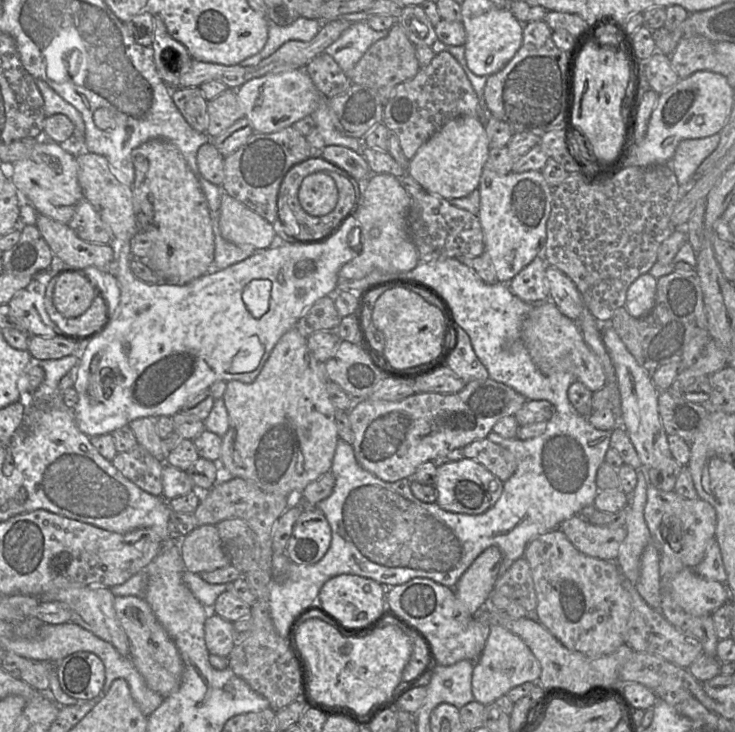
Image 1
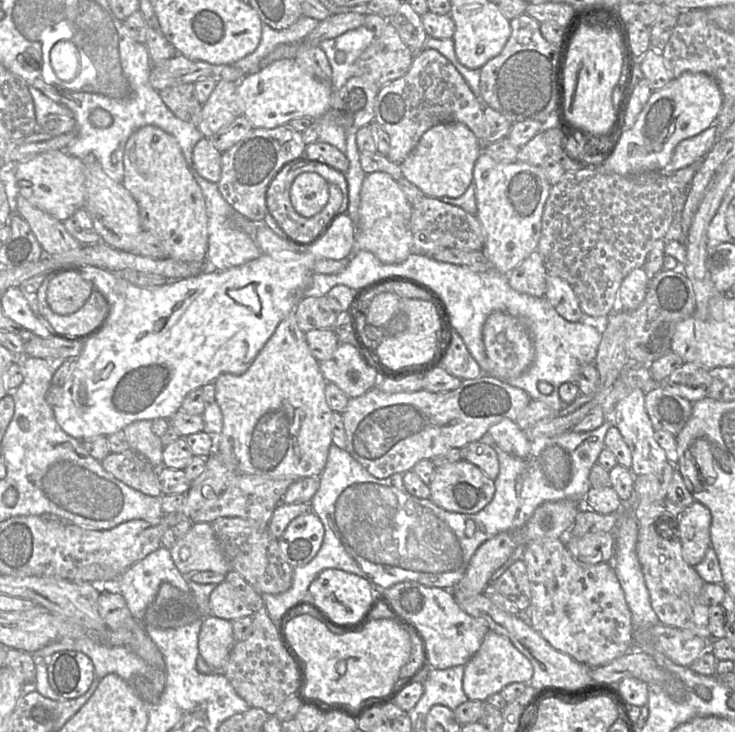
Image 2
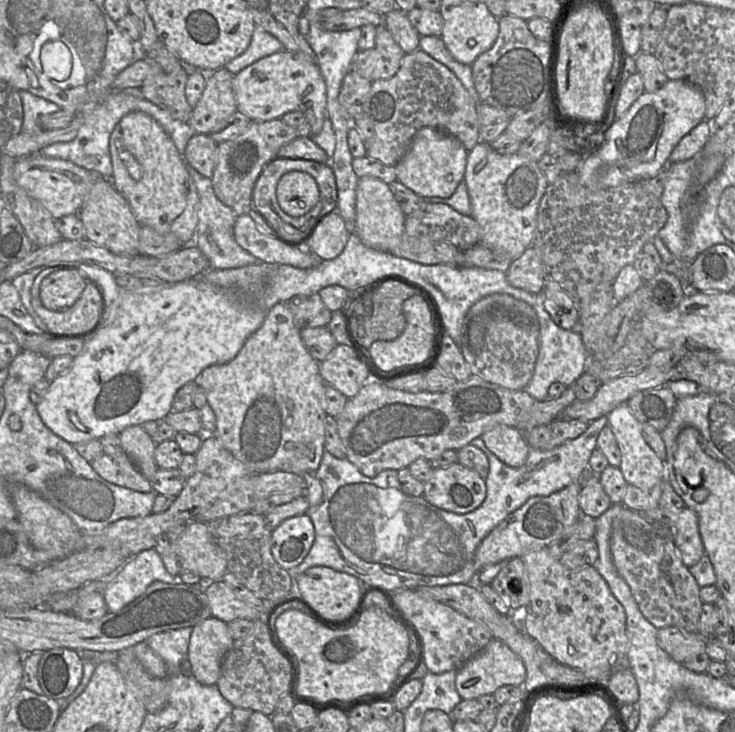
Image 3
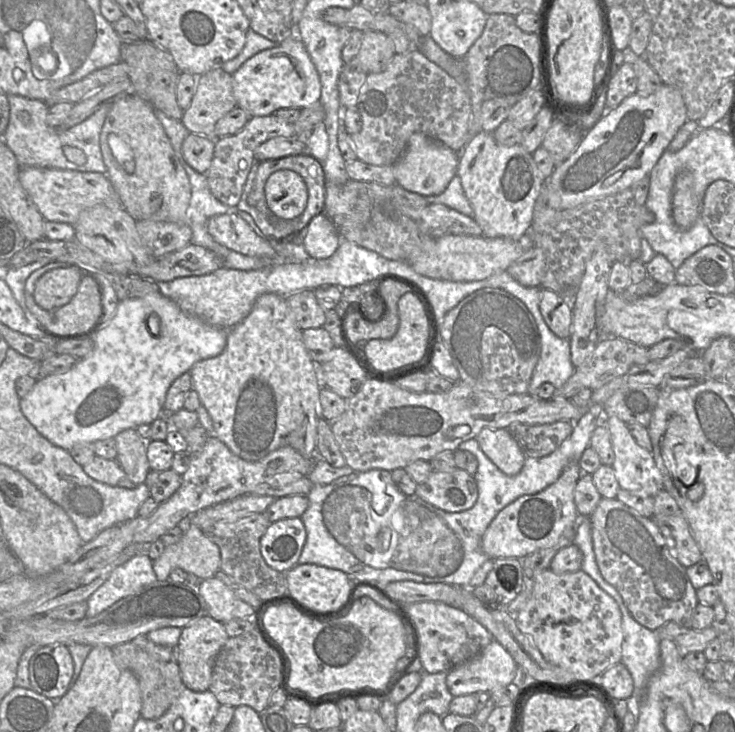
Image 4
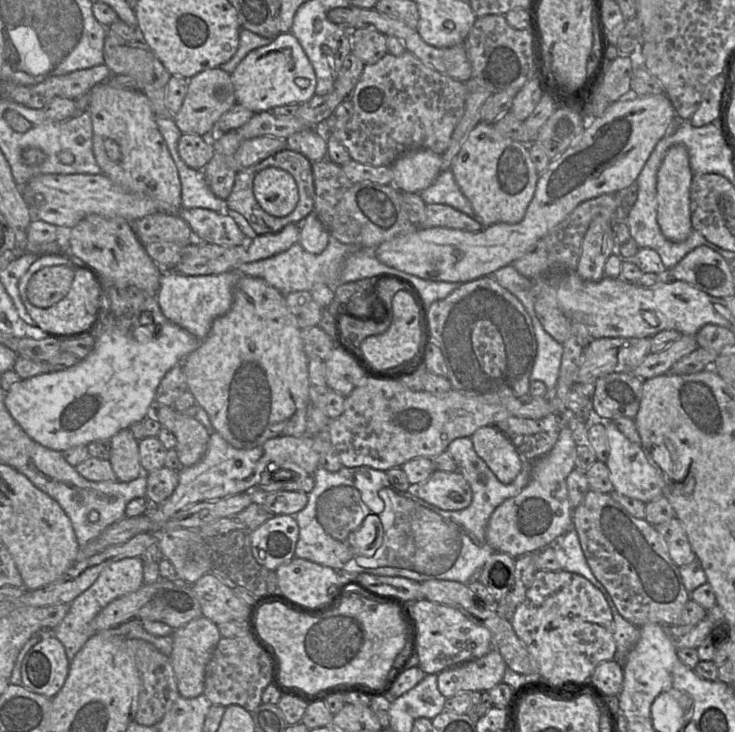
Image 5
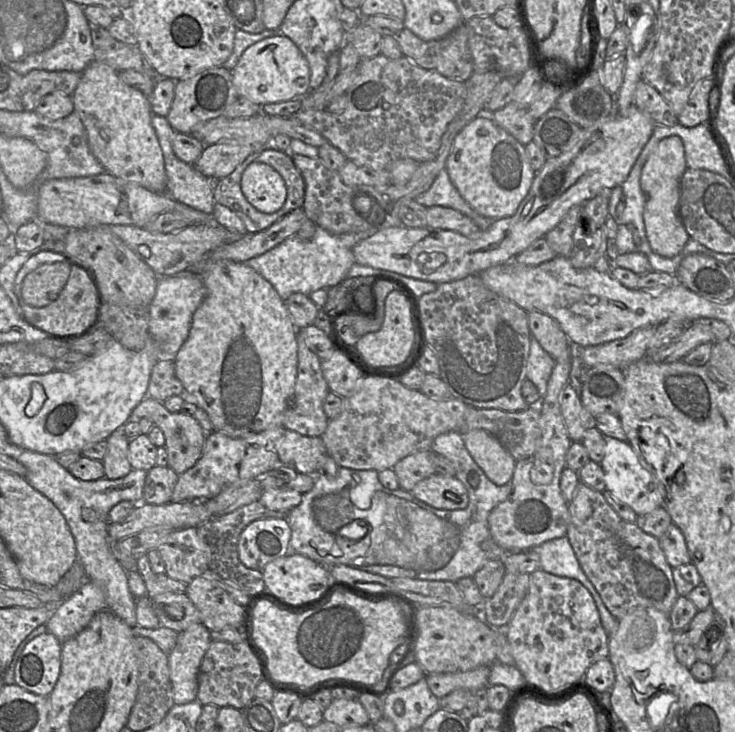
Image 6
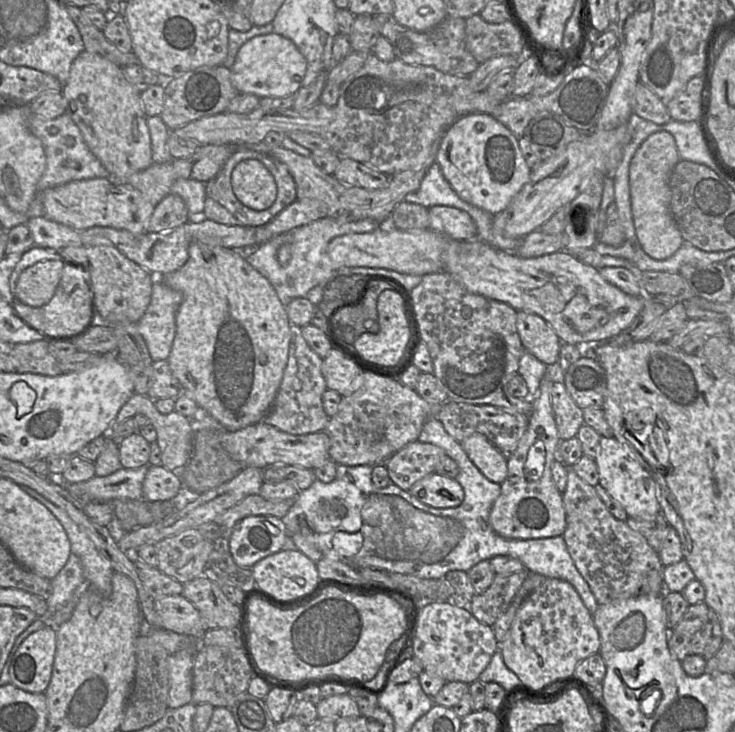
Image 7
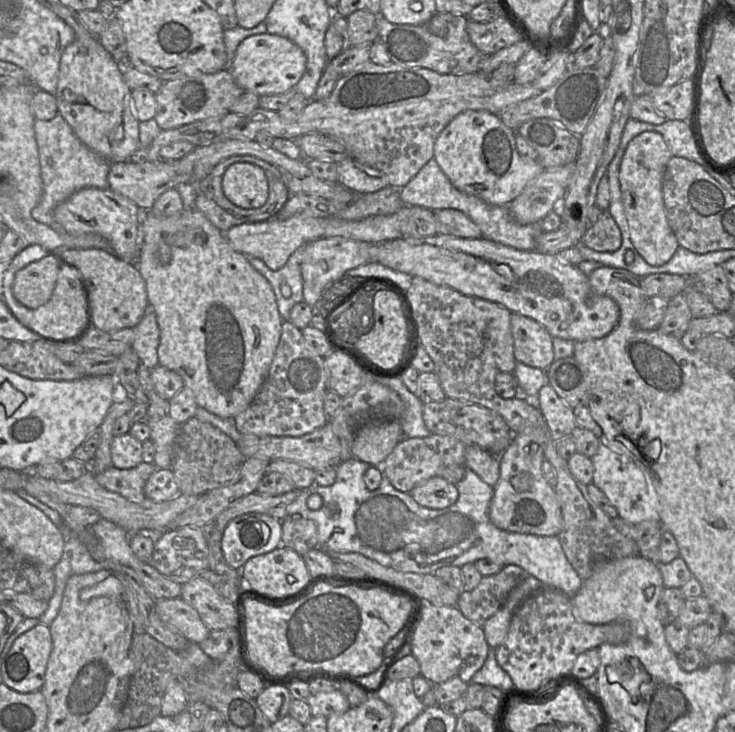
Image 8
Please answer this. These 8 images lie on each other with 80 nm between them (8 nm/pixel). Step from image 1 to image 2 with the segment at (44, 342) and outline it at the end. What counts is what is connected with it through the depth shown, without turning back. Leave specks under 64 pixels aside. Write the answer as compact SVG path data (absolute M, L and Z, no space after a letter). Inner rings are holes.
M56 335L48 338L34 336L25 342L23 355L35 358L77 358L83 344L82 341L65 340Z

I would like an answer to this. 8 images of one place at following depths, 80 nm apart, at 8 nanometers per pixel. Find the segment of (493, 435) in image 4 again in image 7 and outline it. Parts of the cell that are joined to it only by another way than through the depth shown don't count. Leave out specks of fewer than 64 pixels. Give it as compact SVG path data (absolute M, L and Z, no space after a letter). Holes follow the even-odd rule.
M475 433L460 443L472 463L488 480L501 484L507 478L507 457L484 435Z

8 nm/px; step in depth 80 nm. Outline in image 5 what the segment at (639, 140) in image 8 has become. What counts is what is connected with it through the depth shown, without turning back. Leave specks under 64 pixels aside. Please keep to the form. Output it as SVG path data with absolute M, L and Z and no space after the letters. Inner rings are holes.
M682 144L671 146L659 167L656 183L657 222L663 235L671 242L683 242L693 230L690 209L692 178L693 172L686 147Z

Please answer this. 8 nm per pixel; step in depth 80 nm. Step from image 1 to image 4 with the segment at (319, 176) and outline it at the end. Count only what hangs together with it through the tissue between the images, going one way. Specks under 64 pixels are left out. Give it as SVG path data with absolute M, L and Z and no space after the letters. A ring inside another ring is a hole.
M292 170L272 173L264 187L269 208L284 219L300 216L308 200L308 190L303 178Z

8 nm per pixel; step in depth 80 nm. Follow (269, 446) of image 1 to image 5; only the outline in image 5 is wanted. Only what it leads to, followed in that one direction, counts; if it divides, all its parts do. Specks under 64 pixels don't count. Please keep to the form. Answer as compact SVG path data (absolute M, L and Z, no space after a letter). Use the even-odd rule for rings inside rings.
M240 275L233 293L232 306L227 313L216 318L198 348L186 356L181 362L187 382L187 391L190 391L196 405L202 407L208 414L213 431L220 434L229 444L238 449L251 449L264 444L267 440L278 436L301 437L306 435L306 415L310 404L309 396L309 358L307 357L296 319L290 312L285 295L260 277Z

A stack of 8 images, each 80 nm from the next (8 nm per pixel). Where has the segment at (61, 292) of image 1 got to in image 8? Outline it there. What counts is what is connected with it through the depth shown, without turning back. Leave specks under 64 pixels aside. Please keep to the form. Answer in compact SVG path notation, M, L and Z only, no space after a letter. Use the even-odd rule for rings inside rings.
M55 253L19 270L13 282L13 296L22 305L35 309L44 305L55 288L62 262Z

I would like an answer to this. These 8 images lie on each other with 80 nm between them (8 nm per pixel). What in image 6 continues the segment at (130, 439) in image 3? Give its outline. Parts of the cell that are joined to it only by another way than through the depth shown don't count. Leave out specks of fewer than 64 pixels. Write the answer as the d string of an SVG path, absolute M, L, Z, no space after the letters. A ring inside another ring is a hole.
M119 429L112 433L107 439L107 451L102 459L105 477L118 479L126 476L132 470L128 460L129 439Z

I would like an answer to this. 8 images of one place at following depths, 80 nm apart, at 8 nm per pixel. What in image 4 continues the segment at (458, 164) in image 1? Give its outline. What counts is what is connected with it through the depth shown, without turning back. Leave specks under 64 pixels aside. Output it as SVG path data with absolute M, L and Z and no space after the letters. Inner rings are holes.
M415 133L401 157L393 165L395 184L424 197L440 195L457 174L459 153L426 134Z

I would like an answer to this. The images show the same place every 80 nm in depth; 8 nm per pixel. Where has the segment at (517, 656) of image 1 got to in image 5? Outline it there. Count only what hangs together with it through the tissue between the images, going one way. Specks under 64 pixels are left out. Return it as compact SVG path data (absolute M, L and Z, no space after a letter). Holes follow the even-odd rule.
M492 648L478 659L438 673L438 689L446 698L464 691L489 691L502 682L507 668L500 652Z

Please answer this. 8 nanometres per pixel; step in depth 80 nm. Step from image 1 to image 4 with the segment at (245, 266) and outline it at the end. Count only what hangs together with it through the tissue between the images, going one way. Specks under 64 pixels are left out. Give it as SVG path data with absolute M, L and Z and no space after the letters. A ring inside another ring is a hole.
M321 213L316 215L300 236L300 243L313 260L323 260L334 255L342 238L331 220ZM78 265L82 272L97 279L103 289L104 320L96 333L92 336L94 347L89 355L77 360L77 362L67 371L38 378L32 389L20 400L20 408L23 415L38 430L38 432L54 445L66 450L69 450L77 443L95 442L97 440L114 438L117 434L126 429L136 428L141 424L151 424L154 420L161 417L162 413L167 413L164 412L164 401L172 382L183 373L189 372L196 362L219 355L225 349L228 330L212 326L198 317L186 313L175 301L159 292L147 294L143 297L119 300L112 285L112 274L97 272L95 269L86 267L85 265ZM150 316L155 317L155 321L159 324L158 334L152 334L148 329L147 319Z

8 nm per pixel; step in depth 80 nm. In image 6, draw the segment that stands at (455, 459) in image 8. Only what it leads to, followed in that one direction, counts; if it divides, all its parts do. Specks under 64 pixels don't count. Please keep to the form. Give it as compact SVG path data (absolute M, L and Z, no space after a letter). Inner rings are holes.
M431 450L420 451L397 462L393 471L398 478L400 488L410 492L418 482L435 474L436 455Z

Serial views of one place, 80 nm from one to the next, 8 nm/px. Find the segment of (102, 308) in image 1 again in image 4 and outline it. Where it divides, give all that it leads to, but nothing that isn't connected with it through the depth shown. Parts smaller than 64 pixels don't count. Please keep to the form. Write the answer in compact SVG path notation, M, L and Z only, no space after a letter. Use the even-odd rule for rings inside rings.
M50 261L45 266L31 273L25 283L25 301L29 311L41 323L47 333L51 335L73 334L87 331L96 321L99 311L99 291L94 279L90 276L82 276L77 293L64 307L54 309L42 309L35 301L33 291L36 281L47 271L55 268L65 267L65 262Z

